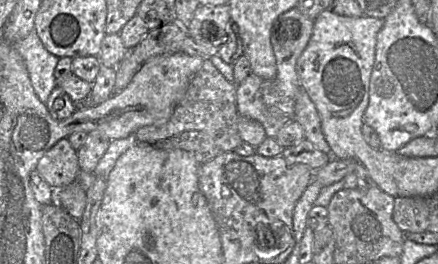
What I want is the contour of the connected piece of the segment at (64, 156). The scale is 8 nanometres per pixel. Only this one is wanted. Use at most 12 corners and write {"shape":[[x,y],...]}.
{"shape":[[63,138],[35,170],[52,189],[81,172],[77,151]]}

